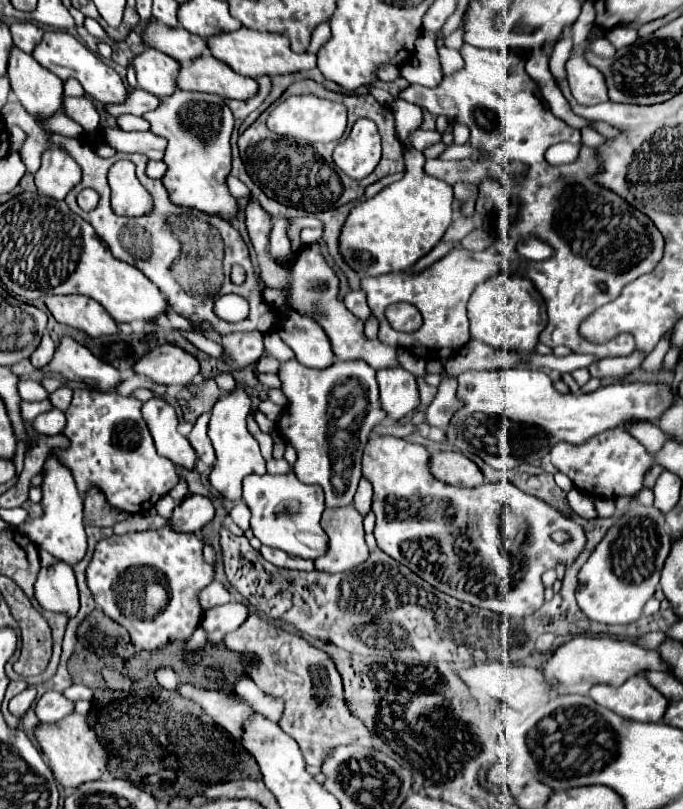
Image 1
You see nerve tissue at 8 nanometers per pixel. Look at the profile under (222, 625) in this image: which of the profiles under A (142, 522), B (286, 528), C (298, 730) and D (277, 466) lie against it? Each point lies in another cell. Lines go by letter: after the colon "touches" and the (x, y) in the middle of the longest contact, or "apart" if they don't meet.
A: apart
B: apart
C: touches (236, 628)
D: apart

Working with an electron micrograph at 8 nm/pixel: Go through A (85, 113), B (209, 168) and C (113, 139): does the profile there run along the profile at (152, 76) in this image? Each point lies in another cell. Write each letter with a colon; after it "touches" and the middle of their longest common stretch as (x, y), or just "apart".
A: apart
B: touches (169, 95)
C: apart

